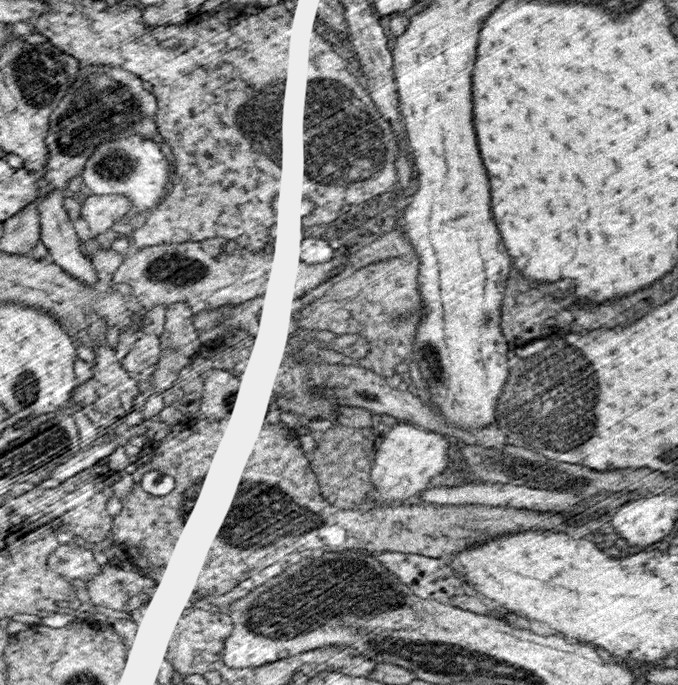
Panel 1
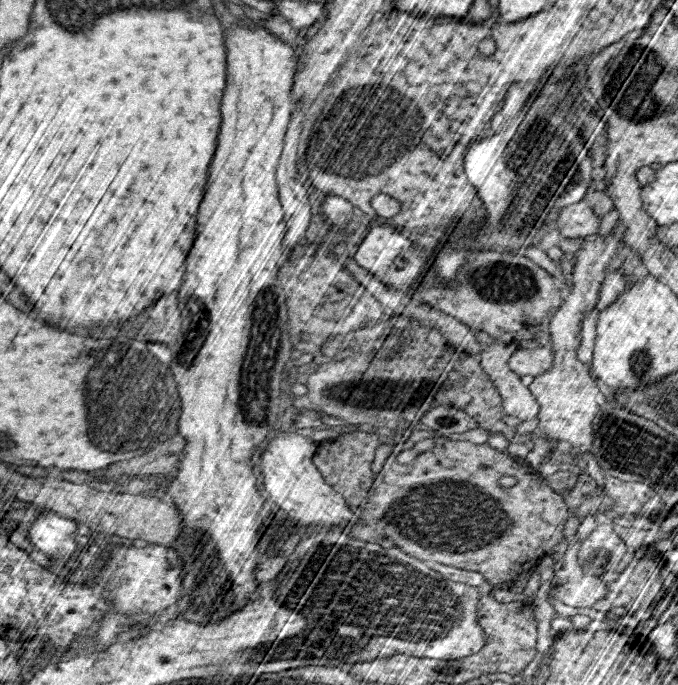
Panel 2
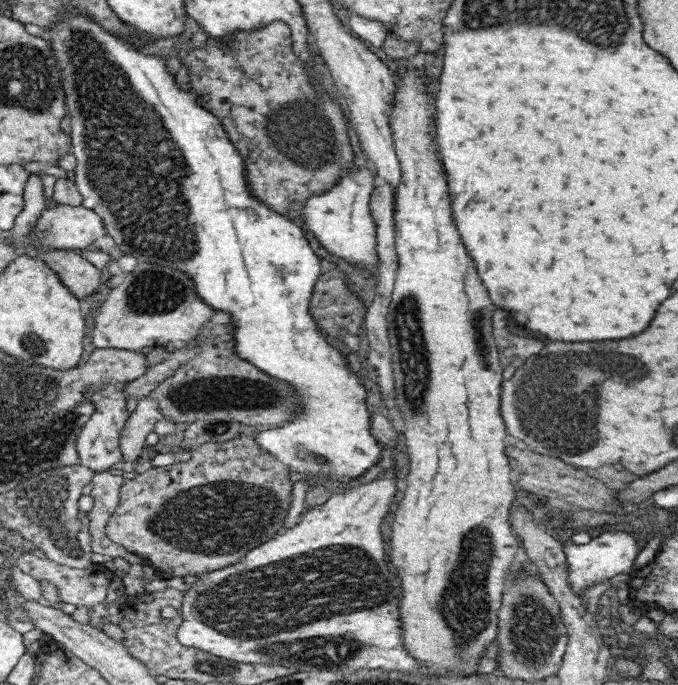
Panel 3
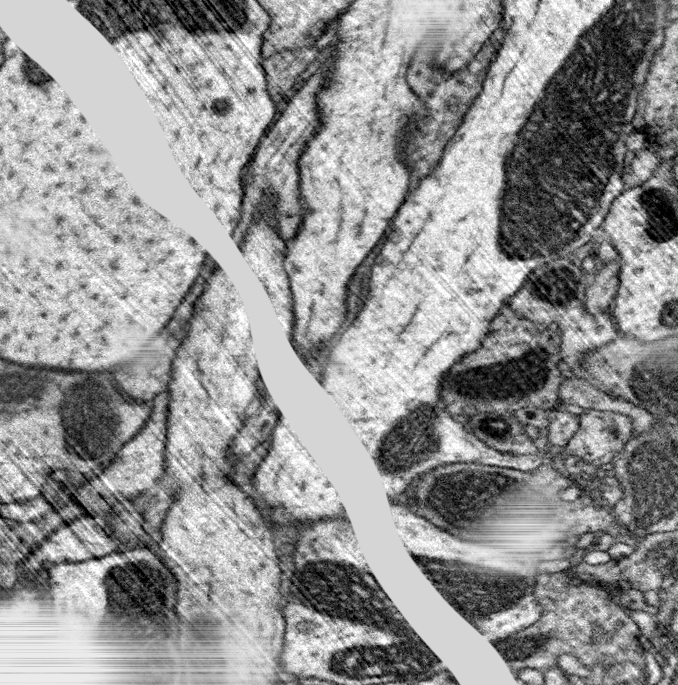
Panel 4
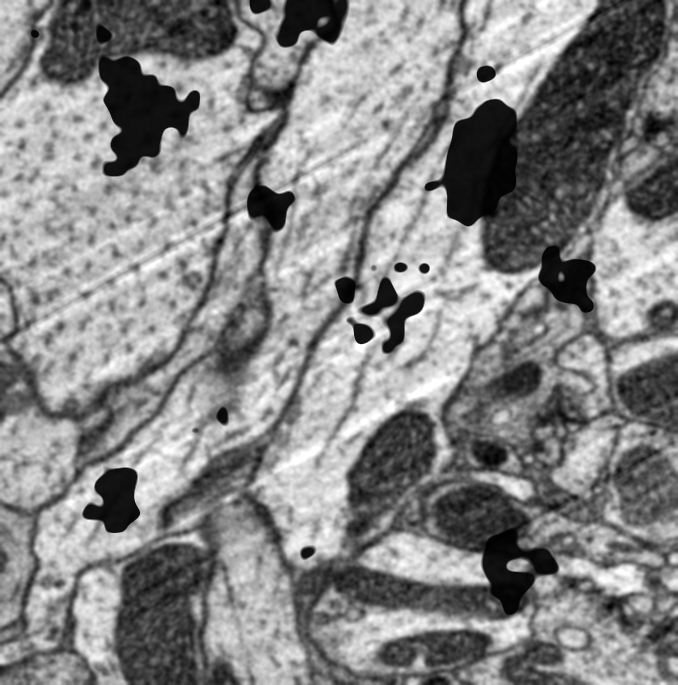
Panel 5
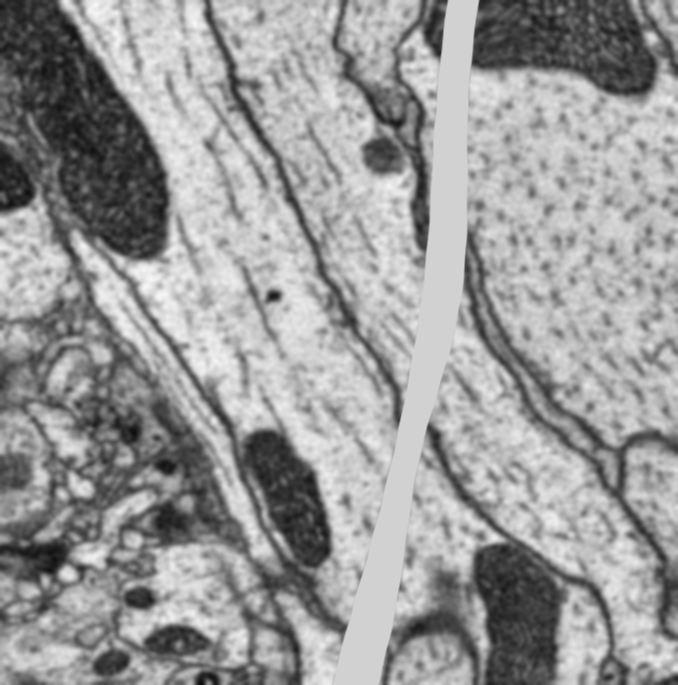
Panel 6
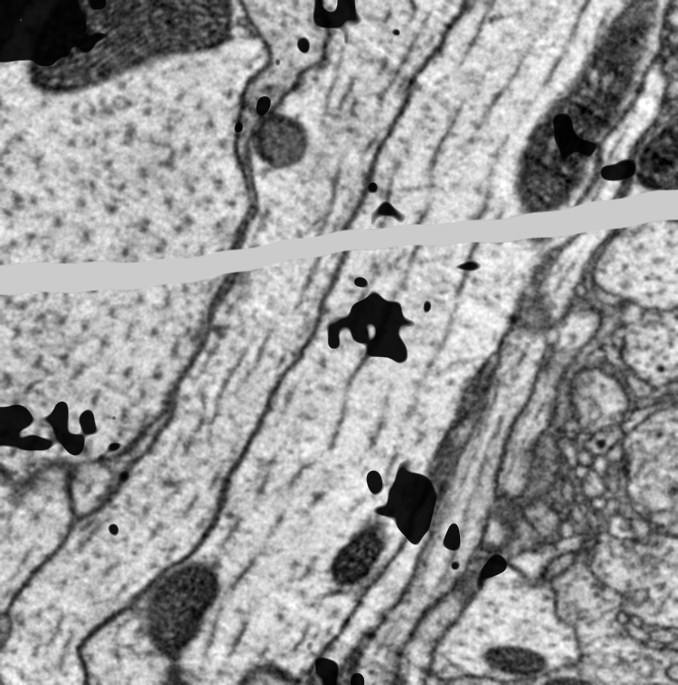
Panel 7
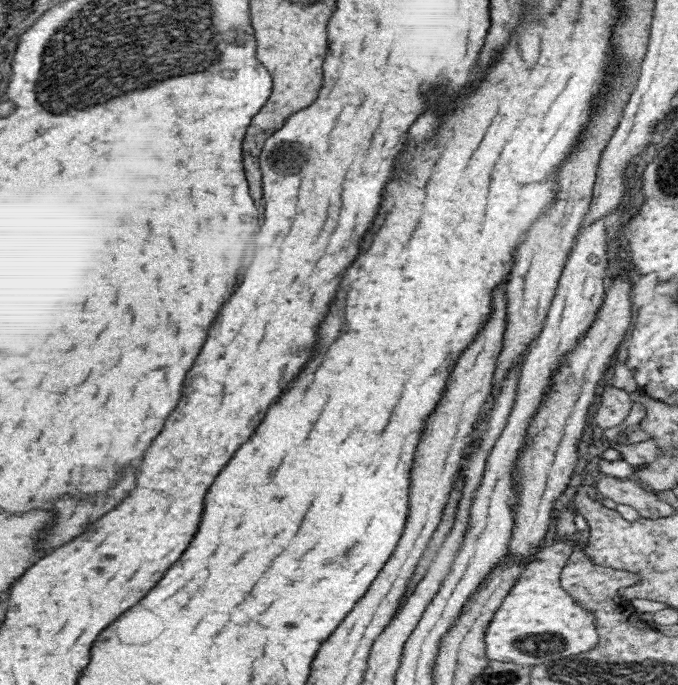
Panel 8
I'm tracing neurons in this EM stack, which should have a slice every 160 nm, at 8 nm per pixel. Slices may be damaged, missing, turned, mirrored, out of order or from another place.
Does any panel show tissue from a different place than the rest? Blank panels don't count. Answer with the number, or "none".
none

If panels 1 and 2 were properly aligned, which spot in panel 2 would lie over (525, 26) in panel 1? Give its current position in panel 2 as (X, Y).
(165, 23)

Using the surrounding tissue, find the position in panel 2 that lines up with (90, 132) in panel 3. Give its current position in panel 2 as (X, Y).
(587, 132)

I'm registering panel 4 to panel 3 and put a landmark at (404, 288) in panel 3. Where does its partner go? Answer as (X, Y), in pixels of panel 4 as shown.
(281, 283)

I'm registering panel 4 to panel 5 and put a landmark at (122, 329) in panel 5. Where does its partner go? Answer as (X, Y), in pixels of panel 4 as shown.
(99, 344)

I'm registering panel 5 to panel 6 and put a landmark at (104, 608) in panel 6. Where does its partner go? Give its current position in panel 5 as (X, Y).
(565, 609)

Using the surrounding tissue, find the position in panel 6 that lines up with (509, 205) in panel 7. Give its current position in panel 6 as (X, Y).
(151, 215)

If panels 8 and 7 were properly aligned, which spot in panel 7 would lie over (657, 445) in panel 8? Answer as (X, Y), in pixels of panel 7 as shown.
(657, 447)

